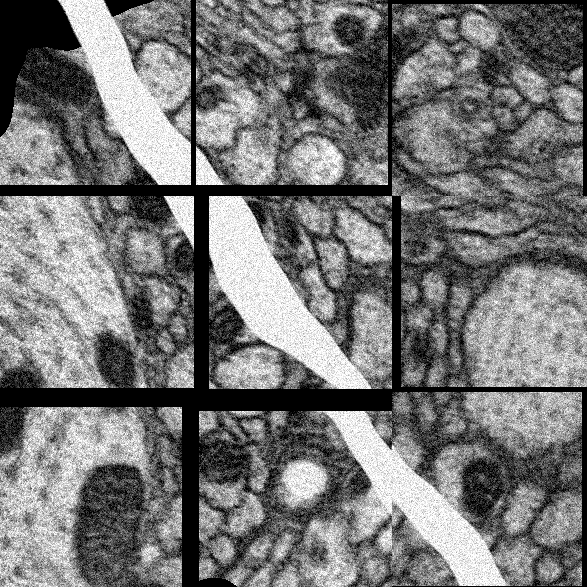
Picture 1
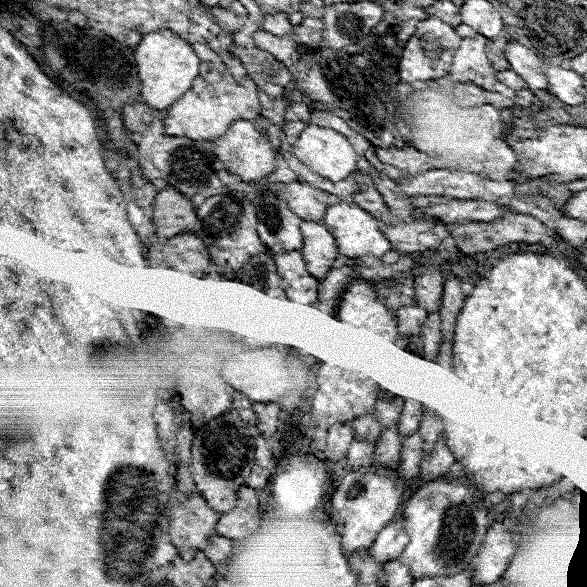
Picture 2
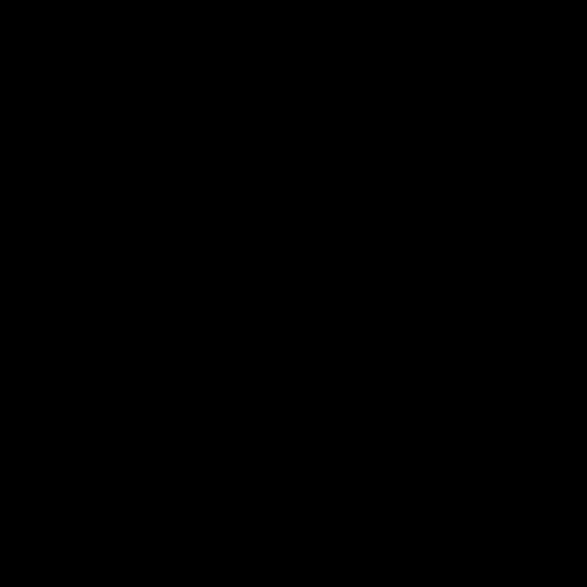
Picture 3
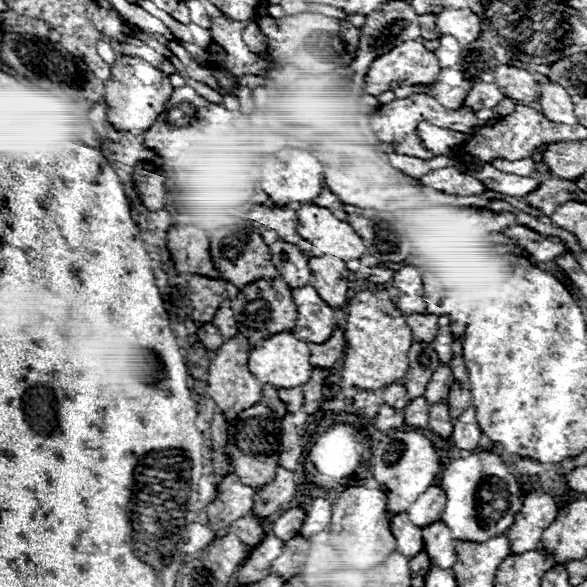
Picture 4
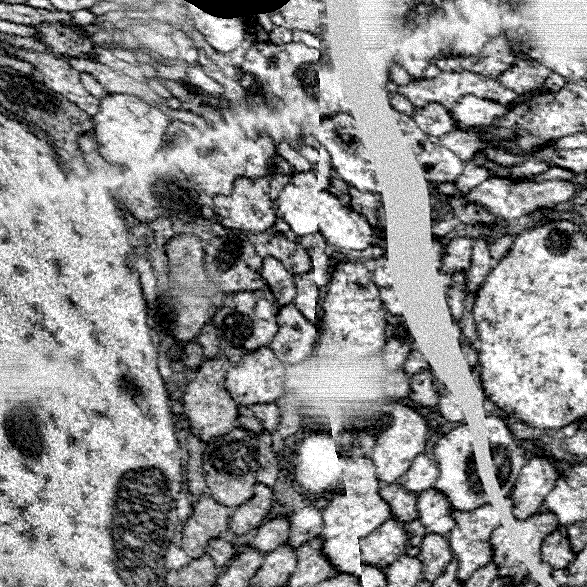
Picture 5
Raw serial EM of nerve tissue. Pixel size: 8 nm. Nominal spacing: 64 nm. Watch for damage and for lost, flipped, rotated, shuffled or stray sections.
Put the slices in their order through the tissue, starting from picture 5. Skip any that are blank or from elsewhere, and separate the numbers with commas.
5, 4, 1, 2

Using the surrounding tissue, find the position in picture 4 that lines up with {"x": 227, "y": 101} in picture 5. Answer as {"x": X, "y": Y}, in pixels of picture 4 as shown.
{"x": 232, "y": 66}

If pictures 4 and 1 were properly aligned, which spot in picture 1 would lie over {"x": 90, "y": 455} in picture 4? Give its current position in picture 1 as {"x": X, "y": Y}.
{"x": 42, "y": 475}

